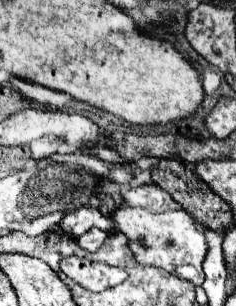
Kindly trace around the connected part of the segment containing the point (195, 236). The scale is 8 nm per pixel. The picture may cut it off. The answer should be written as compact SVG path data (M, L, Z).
M122 205L114 211L112 219L120 227L120 231L128 237L130 249L138 263L160 267L176 277L192 281L196 287L202 285L204 281L202 257L206 257L206 235L202 233L202 227L194 223L184 209L166 211L166 213L150 213L142 207Z

